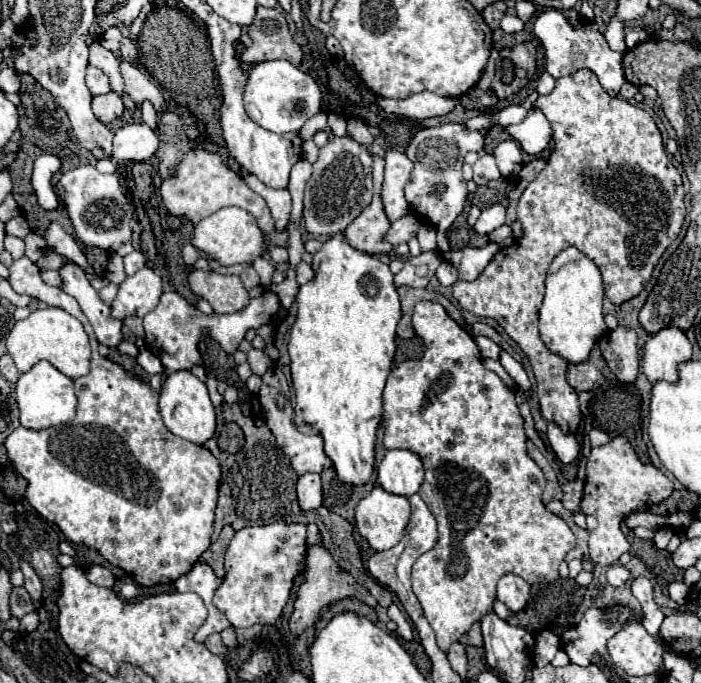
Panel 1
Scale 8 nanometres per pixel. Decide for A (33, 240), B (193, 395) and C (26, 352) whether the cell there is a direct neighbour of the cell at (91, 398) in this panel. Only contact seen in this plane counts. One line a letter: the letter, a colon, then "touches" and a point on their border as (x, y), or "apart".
A: touches (30, 260)
B: touches (170, 430)
C: touches (84, 330)

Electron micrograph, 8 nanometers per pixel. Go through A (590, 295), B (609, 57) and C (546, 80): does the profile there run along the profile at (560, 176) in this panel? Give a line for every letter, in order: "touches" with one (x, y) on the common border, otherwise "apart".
A: touches (545, 290)
B: touches (594, 74)
C: touches (551, 90)

